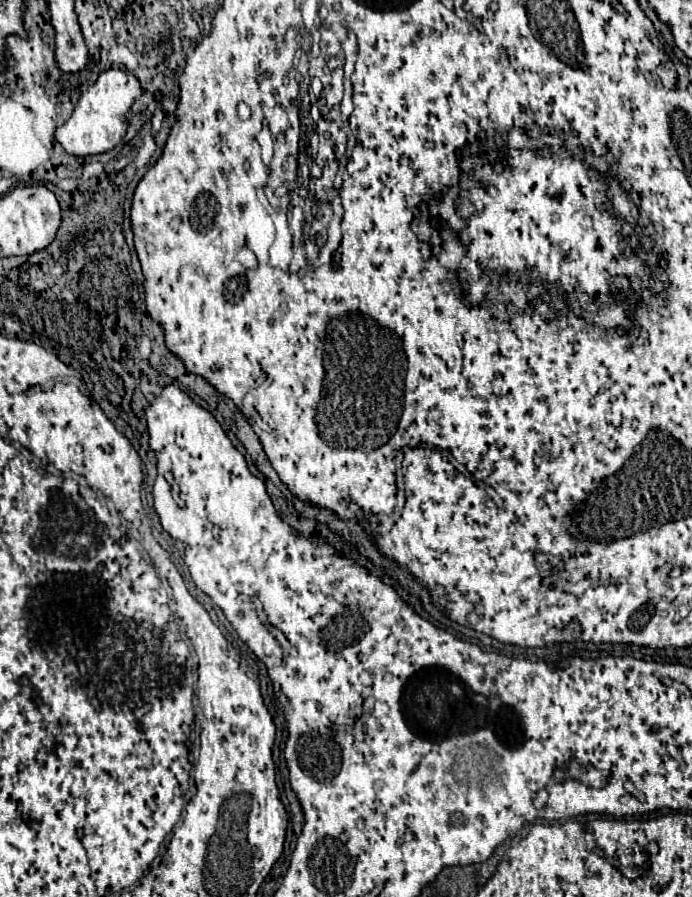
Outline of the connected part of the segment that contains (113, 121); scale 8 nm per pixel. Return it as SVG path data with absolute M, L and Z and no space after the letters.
M108 69L104 71L98 81L80 97L72 117L56 129L56 141L76 157L86 155L98 155L106 153L112 147L118 145L118 141L124 137L128 129L128 111L136 97L142 95L138 79L122 69Z

